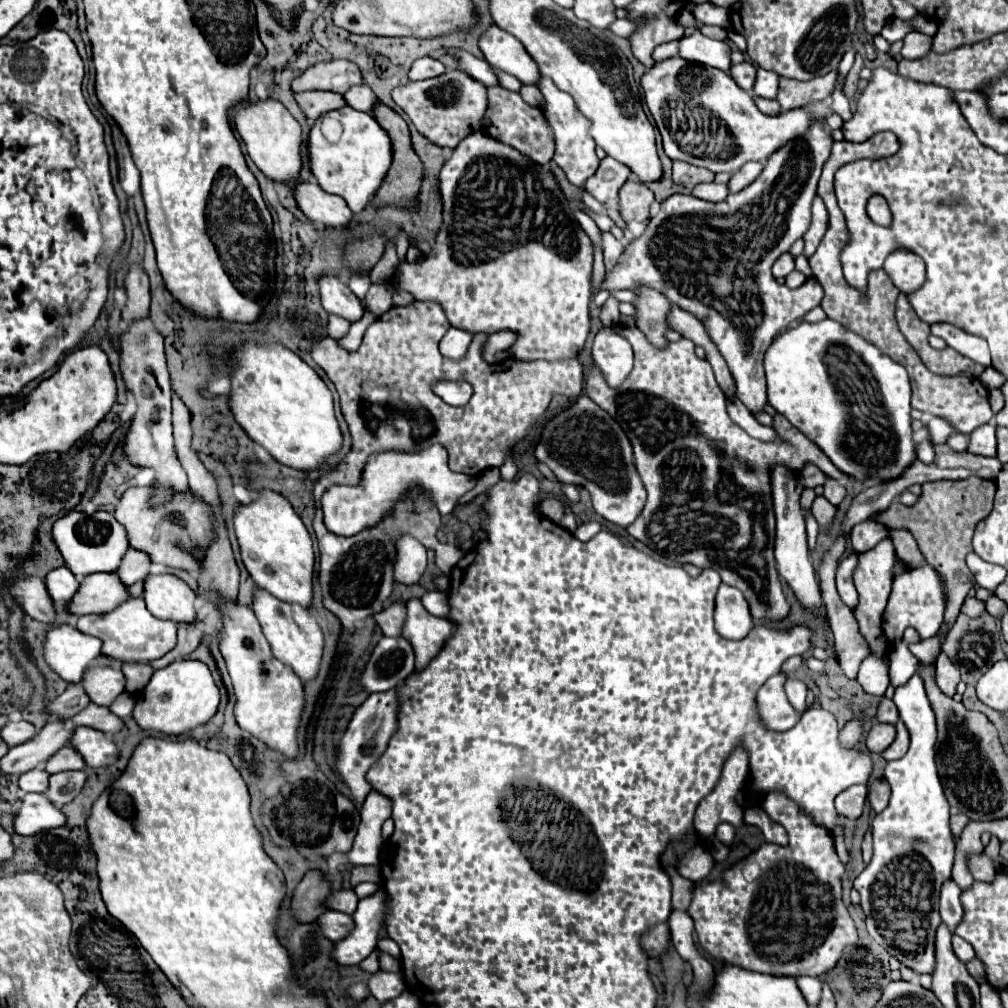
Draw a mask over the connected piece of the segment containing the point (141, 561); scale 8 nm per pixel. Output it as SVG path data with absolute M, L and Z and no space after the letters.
M128 550L122 558L118 576L126 586L132 586L136 582L142 582L150 574L150 568L152 562L148 562L148 554L144 554L142 550Z

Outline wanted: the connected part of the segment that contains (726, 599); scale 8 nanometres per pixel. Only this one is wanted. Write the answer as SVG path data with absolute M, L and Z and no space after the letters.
M720 584L716 594L714 624L716 624L716 630L728 640L742 640L750 632L750 628L754 626L754 620L750 616L748 602L744 600L738 588Z

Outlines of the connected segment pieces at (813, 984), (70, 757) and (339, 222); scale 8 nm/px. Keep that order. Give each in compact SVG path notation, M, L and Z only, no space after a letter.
M802 976L798 978L800 990L804 990L804 996L808 996L808 1004L816 1006L820 1002L820 990L822 990L822 980L812 978L812 976Z
M64 746L60 748L46 764L44 770L48 770L50 774L56 772L64 772L64 770L84 770L84 758L80 758L80 754L76 754L76 750L72 750L72 746Z
M304 182L294 188L294 198L298 208L314 222L326 228L346 228L352 224L352 210L340 196L324 192L316 182Z

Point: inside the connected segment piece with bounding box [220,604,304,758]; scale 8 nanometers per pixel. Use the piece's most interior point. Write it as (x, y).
(269, 699)

